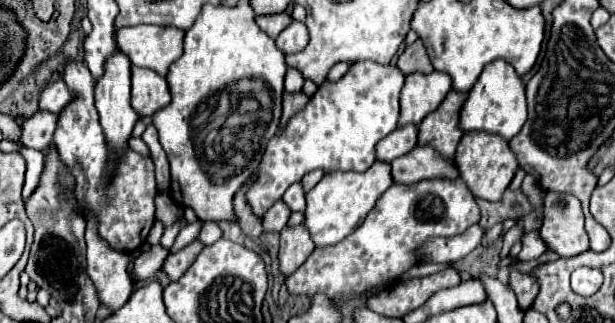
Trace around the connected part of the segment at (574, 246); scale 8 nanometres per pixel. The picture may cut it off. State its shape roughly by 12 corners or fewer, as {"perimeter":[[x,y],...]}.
{"perimeter":[[547,192],[539,234],[559,258],[589,250],[579,198]]}

